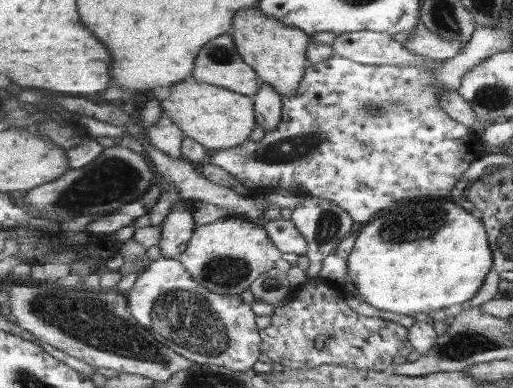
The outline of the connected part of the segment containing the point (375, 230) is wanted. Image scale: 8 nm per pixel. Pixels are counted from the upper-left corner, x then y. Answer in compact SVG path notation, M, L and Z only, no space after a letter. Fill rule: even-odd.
M419 197L382 213L363 228L347 258L349 282L354 284L360 300L382 311L411 316L417 312L429 314L439 308L455 309L477 296L485 276L494 269L489 244L486 224L478 214L467 212L451 199Z

